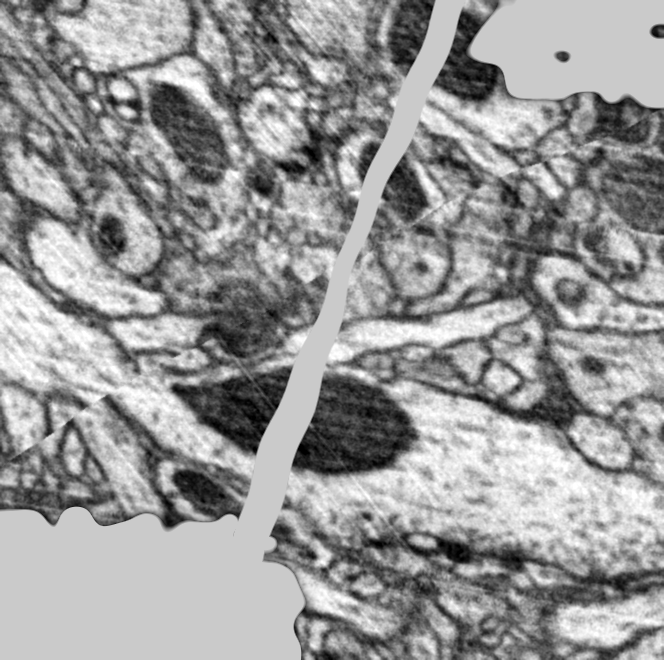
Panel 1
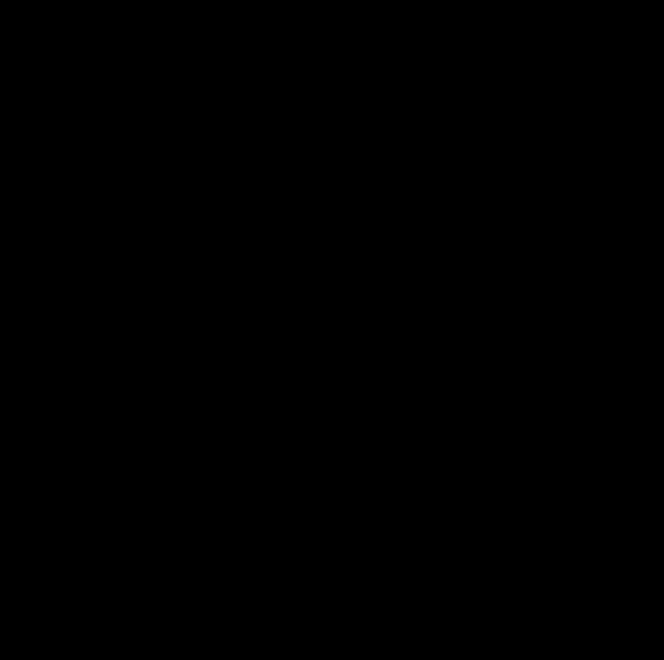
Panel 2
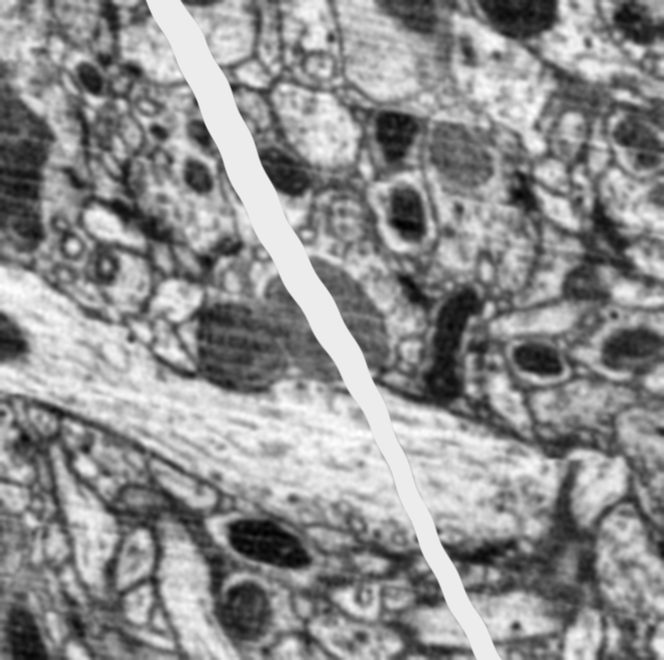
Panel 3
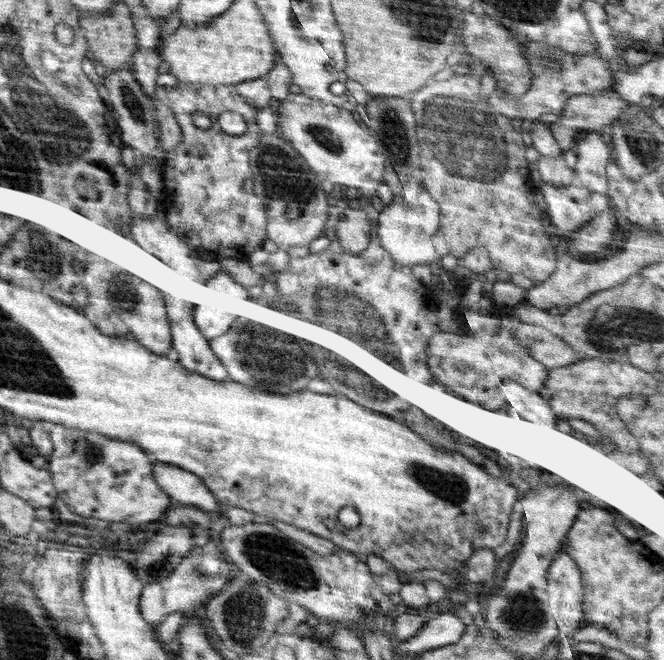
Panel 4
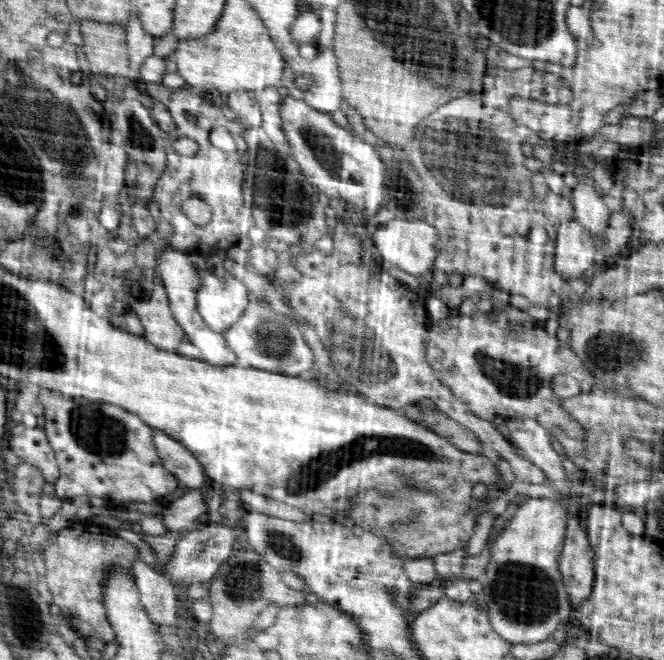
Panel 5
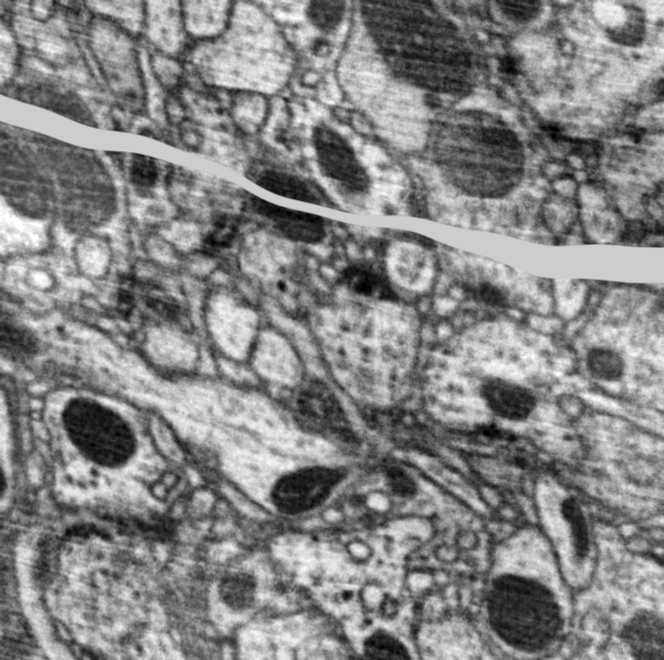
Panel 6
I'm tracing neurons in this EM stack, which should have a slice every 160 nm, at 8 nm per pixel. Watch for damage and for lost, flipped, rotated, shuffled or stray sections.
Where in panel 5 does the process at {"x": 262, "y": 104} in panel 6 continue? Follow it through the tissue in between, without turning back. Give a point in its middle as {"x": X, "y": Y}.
{"x": 248, "y": 115}

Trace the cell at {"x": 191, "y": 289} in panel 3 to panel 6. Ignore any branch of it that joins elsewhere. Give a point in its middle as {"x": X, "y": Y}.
{"x": 232, "y": 325}

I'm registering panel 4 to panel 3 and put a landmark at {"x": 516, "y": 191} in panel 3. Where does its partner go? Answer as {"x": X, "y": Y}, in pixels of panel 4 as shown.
{"x": 515, "y": 173}

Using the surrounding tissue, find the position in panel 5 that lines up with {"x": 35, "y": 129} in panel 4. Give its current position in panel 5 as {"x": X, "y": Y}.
{"x": 26, "y": 124}

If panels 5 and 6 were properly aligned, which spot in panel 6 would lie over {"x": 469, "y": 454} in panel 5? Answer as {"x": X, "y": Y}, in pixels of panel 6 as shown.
{"x": 465, "y": 472}

